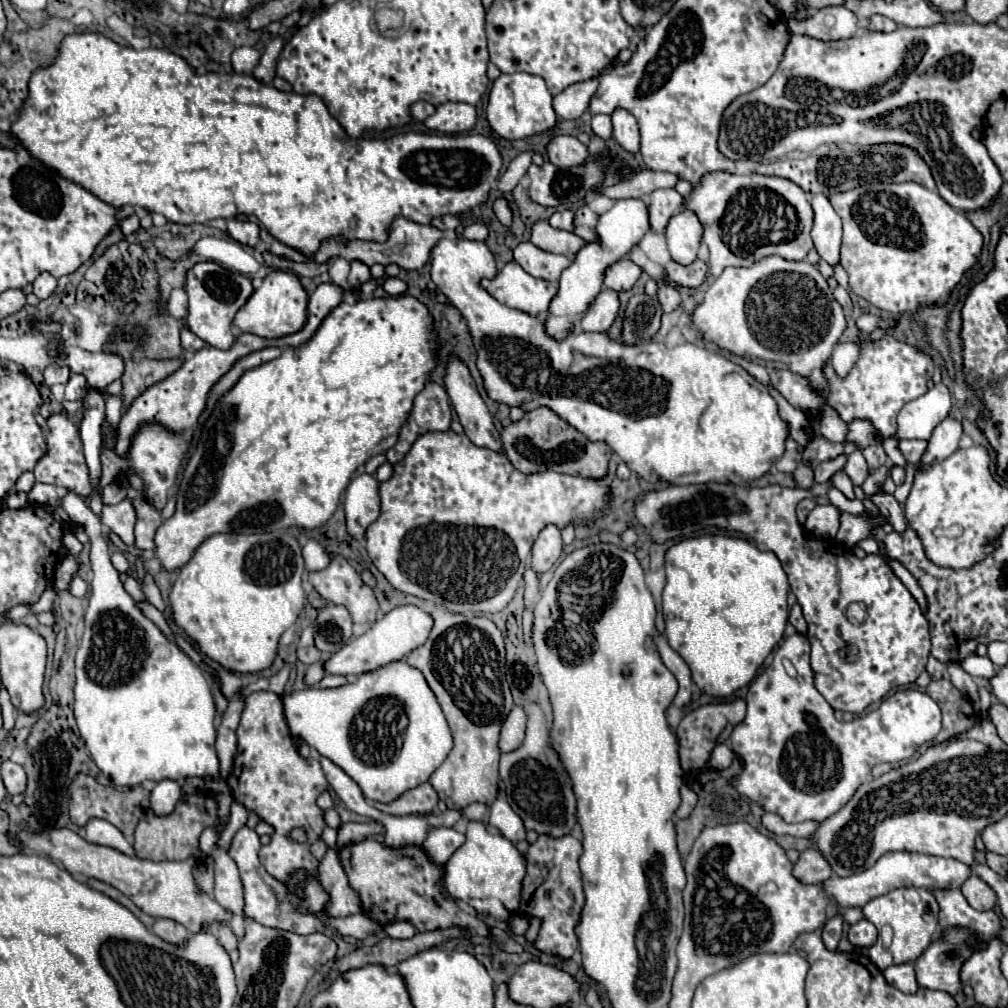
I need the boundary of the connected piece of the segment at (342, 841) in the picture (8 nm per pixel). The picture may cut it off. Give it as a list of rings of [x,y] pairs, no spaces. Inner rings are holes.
[[[350,822],[350,824],[342,824],[340,830],[338,830],[338,838],[336,838],[336,846],[342,848],[350,842],[360,842],[364,838],[370,838],[374,834],[378,834],[382,830],[382,826],[378,822],[366,822],[366,824],[356,824],[356,822]]]

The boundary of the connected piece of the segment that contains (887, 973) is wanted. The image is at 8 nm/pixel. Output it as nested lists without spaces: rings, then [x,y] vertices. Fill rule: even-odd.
[[[898,964],[898,966],[890,966],[884,972],[884,978],[888,980],[888,984],[892,984],[894,988],[902,990],[904,994],[914,994],[918,990],[918,982],[914,976],[914,966],[912,964]]]

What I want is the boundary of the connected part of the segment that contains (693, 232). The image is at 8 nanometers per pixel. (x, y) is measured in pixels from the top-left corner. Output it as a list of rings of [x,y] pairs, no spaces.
[[[680,210],[666,226],[666,242],[674,262],[692,264],[698,256],[702,240],[702,224],[692,210]]]

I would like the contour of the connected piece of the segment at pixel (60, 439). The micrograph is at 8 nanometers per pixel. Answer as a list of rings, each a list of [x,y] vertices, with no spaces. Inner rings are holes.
[[[54,414],[48,418],[48,434],[46,434],[46,442],[48,442],[48,454],[38,462],[38,466],[34,468],[34,476],[38,482],[44,484],[54,484],[62,490],[74,492],[78,496],[90,498],[92,496],[92,486],[90,486],[90,478],[88,478],[88,468],[84,462],[84,454],[82,454],[82,440],[78,438],[78,424],[70,414]]]

